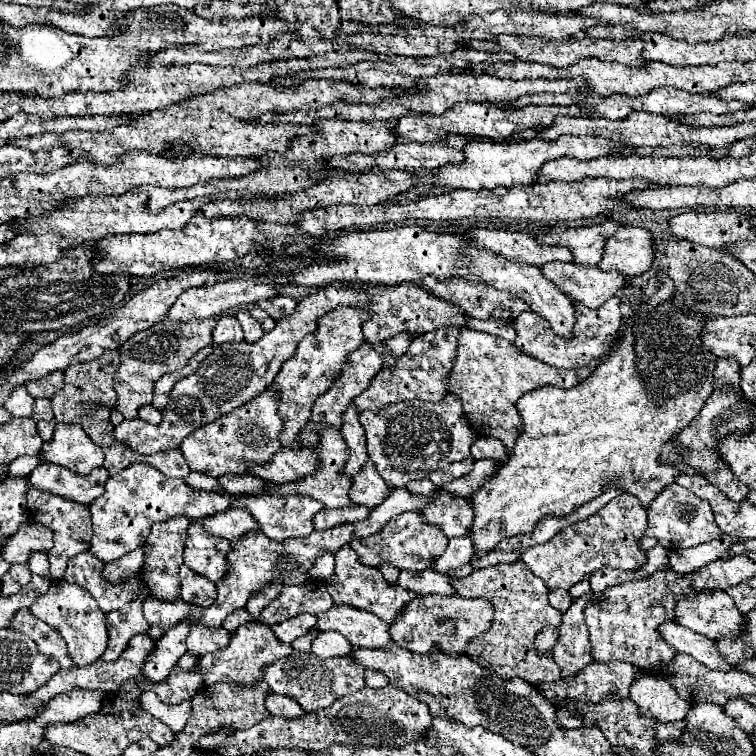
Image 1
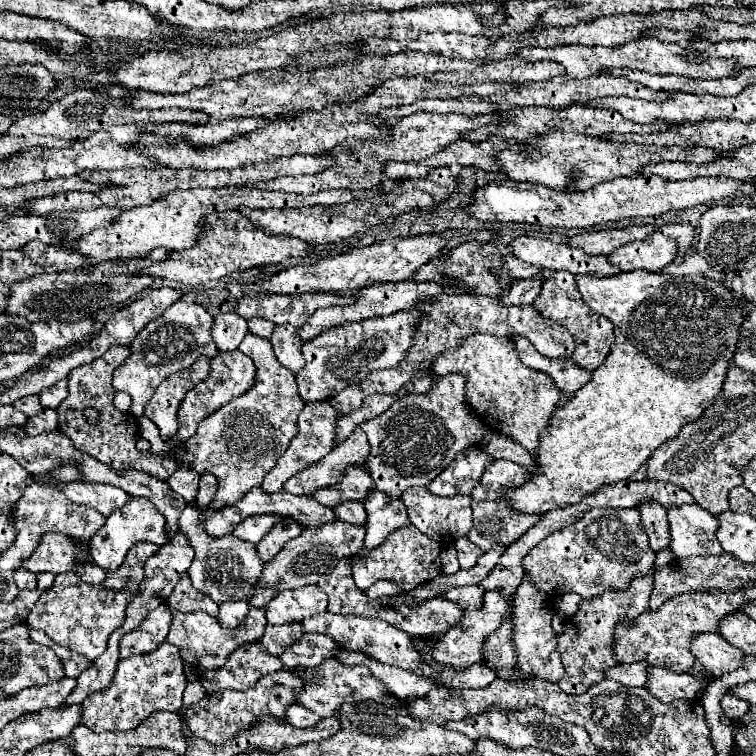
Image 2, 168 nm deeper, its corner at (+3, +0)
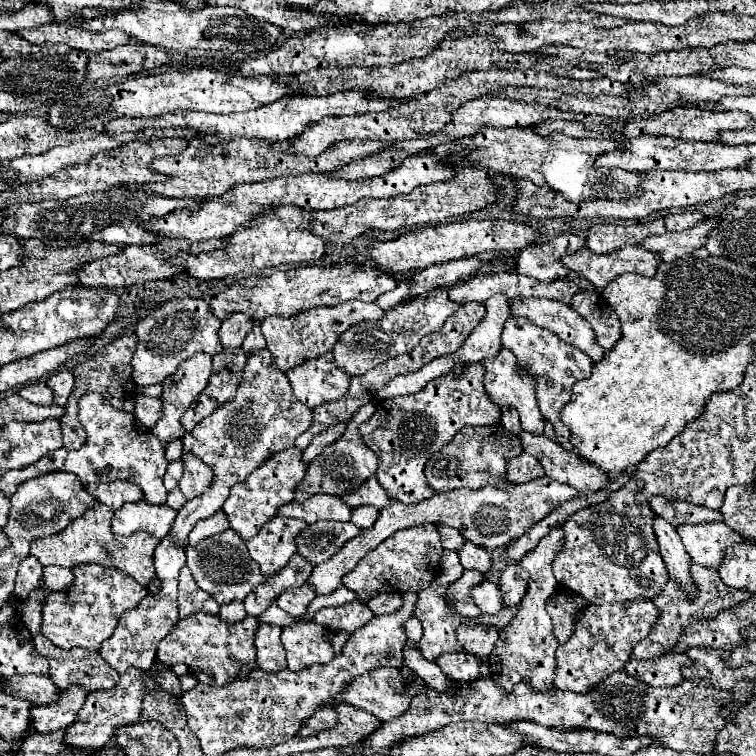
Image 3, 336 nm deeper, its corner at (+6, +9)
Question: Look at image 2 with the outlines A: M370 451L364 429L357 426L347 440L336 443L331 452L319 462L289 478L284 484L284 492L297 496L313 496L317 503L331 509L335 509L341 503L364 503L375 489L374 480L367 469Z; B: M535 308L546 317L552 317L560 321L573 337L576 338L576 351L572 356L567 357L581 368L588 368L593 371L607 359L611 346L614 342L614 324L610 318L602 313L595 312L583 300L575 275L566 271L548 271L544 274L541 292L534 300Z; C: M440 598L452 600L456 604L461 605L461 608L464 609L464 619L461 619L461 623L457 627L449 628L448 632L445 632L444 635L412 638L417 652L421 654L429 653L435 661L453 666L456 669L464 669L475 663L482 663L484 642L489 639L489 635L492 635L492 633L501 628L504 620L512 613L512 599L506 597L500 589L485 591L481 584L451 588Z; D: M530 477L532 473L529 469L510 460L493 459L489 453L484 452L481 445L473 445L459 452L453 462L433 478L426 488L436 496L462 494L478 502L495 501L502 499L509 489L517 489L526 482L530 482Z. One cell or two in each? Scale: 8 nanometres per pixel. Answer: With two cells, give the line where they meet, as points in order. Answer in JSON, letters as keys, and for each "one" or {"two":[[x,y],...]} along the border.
{"A":{"two":[[366,468],[350,466],[338,483],[334,486],[320,488],[313,496]]},"B":"one","C":{"two":[[485,591],[479,609],[464,610]]},"D":{"two":[[494,459],[471,490],[472,496]]}}

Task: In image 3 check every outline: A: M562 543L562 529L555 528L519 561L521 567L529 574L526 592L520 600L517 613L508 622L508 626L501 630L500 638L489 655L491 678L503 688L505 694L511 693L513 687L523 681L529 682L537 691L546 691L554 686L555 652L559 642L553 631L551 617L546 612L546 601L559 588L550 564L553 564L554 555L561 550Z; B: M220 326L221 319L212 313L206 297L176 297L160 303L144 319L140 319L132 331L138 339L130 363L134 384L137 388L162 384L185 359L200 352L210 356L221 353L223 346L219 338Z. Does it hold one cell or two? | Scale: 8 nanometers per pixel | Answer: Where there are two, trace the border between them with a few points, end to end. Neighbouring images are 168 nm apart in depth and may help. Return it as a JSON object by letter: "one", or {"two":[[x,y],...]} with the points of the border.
{"A":"one","B":"one"}

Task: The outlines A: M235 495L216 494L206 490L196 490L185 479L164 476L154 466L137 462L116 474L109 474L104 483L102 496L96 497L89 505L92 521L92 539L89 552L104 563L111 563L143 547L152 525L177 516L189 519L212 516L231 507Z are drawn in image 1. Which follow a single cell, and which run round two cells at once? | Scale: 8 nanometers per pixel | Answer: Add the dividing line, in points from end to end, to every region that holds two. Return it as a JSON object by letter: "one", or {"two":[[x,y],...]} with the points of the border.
{"A":"one"}

